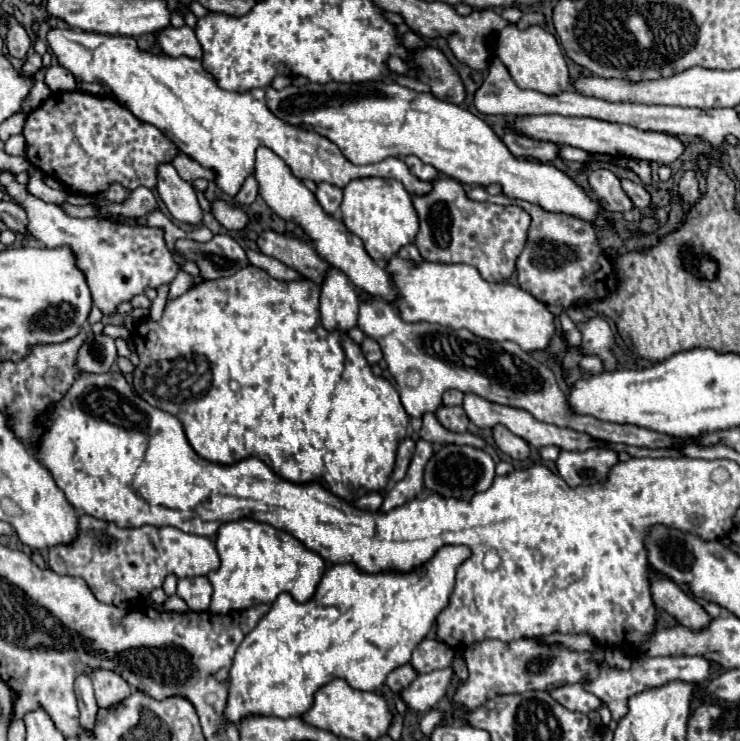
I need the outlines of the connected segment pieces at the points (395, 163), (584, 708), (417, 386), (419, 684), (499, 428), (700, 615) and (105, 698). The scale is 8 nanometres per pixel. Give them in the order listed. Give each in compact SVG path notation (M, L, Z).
M50 28L48 36L48 46L52 48L54 56L58 58L58 64L62 64L66 70L74 74L76 80L80 82L98 82L108 94L116 98L118 104L126 106L136 118L154 124L158 130L162 130L184 154L200 162L204 168L212 168L216 172L216 184L228 194L234 196L244 178L254 174L254 154L258 146L268 146L274 150L292 170L294 176L300 180L314 180L318 182L330 182L338 188L344 188L350 180L356 178L366 178L366 176L380 176L380 178L394 178L400 180L410 194L426 194L430 192L430 182L418 180L414 174L410 174L408 166L400 158L386 158L378 164L366 164L366 166L354 166L344 158L344 154L338 150L336 144L332 144L328 138L302 130L296 126L286 124L284 120L272 116L272 112L266 106L264 100L264 90L254 88L248 92L226 92L216 86L214 78L202 68L200 60L180 56L172 58L166 54L152 54L152 52L142 52L136 44L134 38L130 36L108 36L108 34L96 34L96 32L82 32L82 30L72 30L72 28Z
M580 684L560 686L560 688L552 690L550 696L556 702L560 702L564 708L574 710L574 712L582 712L582 714L588 714L590 710L600 710L600 706L602 706L602 700L592 696L590 692L586 692Z
M374 298L368 304L360 304L358 328L364 330L364 334L372 340L380 342L384 360L388 364L392 378L396 380L408 416L422 418L426 412L436 412L442 404L442 392L456 388L460 392L472 392L496 404L522 408L530 412L536 420L584 432L596 440L622 442L646 448L670 448L676 440L682 440L640 426L612 424L598 420L594 416L580 416L572 412L568 398L556 382L554 372L548 366L534 360L516 342L492 342L478 338L468 330L452 330L430 322L410 324L404 322L400 314L380 298Z
M452 668L434 670L430 674L418 674L416 680L408 688L402 688L398 694L412 712L428 712L432 706L436 706L450 684Z
M496 424L492 428L492 436L494 436L494 442L496 446L508 454L510 458L514 460L526 460L530 456L530 446L526 440L522 440L520 436L512 434L508 428L504 428L502 424Z
M652 574L650 592L654 604L668 612L678 624L684 624L692 630L702 630L708 626L710 616L704 612L704 608L692 596L682 592L682 588L672 580L658 578Z
M94 668L92 682L96 690L96 702L100 708L110 708L124 700L126 696L130 696L128 682L108 668Z

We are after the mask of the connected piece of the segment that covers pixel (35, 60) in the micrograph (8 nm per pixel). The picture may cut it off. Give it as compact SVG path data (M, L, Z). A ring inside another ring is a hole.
M30 52L30 54L26 56L26 60L24 60L24 66L22 66L22 70L20 70L20 76L24 76L24 78L34 78L34 74L36 74L40 68L42 68L42 56L36 54L36 52Z

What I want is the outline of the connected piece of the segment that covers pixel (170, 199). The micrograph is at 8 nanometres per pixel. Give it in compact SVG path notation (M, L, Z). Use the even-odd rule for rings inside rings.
M162 164L158 170L158 186L156 186L162 202L170 210L170 214L184 224L196 226L202 222L202 208L198 204L196 192L190 182L182 180L172 164Z

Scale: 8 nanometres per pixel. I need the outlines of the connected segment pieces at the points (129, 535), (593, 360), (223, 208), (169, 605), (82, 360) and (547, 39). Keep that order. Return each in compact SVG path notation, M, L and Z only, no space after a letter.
M82 514L78 518L78 536L70 544L52 546L48 550L48 566L56 574L84 578L100 602L118 604L148 598L154 588L162 586L168 574L176 578L206 576L220 566L220 558L216 556L214 542L206 536L188 534L172 526L118 528L114 522Z
M584 356L580 360L580 370L586 372L586 374L600 374L604 370L604 366L602 366L600 358L596 358L596 356Z
M216 200L212 204L212 214L216 216L216 220L232 230L232 232L238 232L242 230L246 224L248 224L248 216L238 208L238 206L232 206L230 202L222 202L222 200Z
M170 596L166 602L164 602L164 610L166 612L188 612L188 606L182 598L178 596Z
M88 332L88 340L78 352L78 370L104 374L104 372L110 372L110 366L116 358L118 354L116 354L114 338L108 338L104 334L94 336L92 332Z
M508 24L498 32L498 58L508 68L512 80L520 88L538 90L542 94L554 96L570 86L568 66L564 60L564 52L554 34L550 34L544 26L528 26L526 30L516 28L516 24Z

